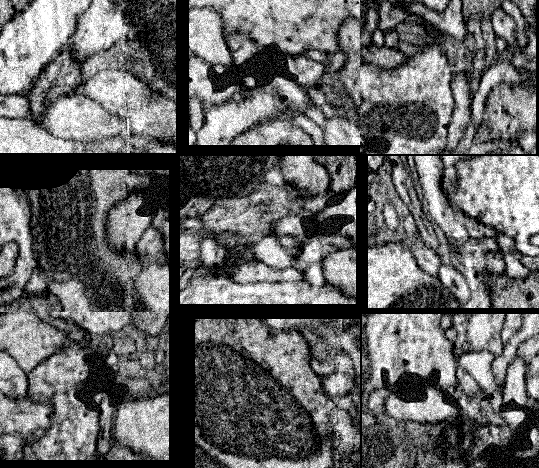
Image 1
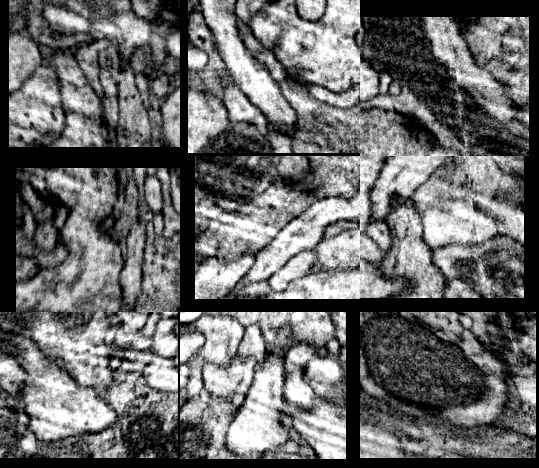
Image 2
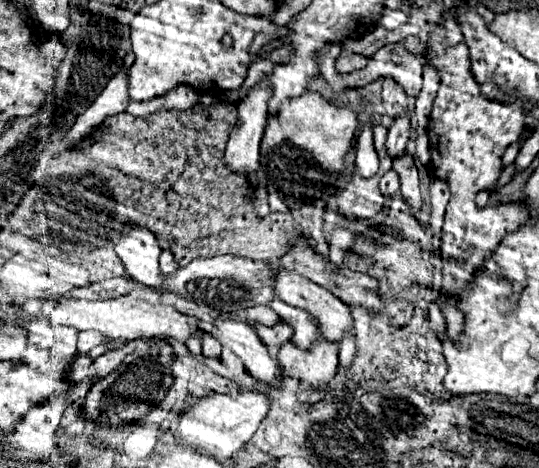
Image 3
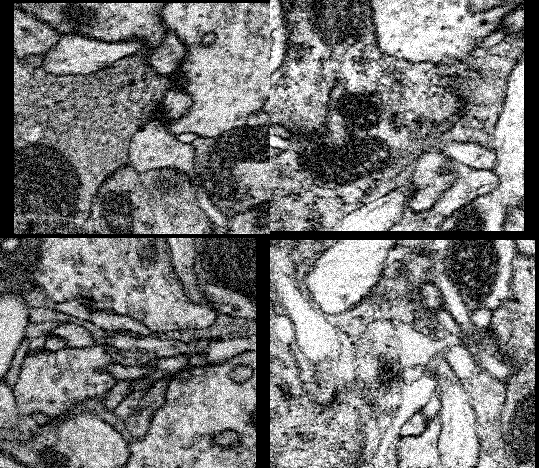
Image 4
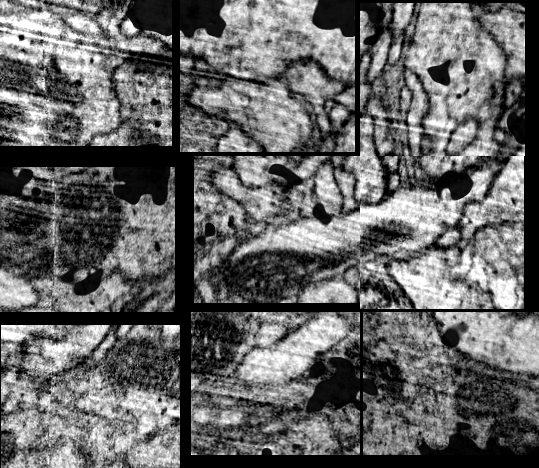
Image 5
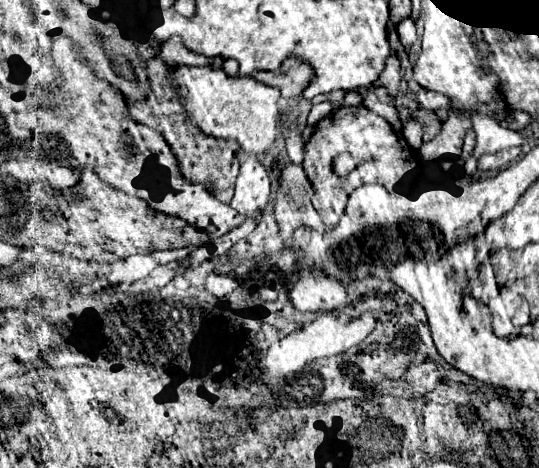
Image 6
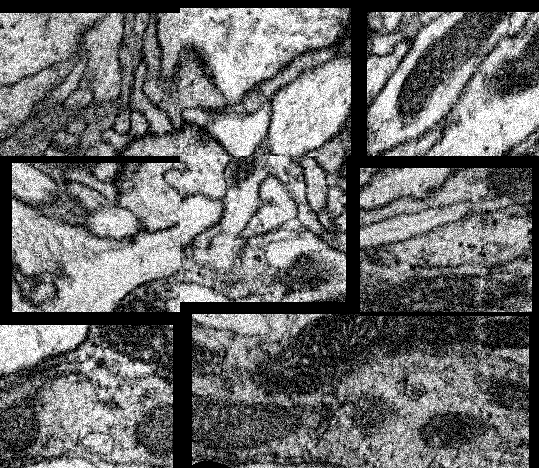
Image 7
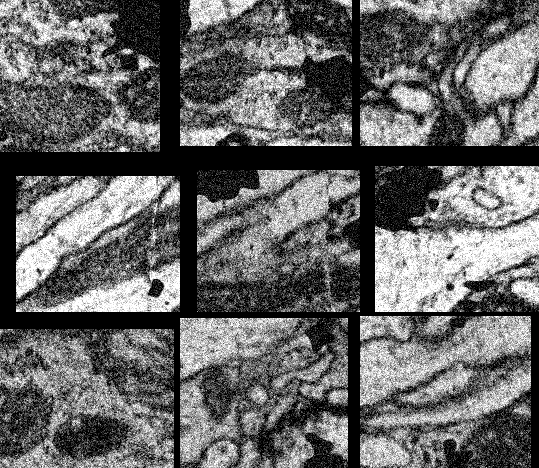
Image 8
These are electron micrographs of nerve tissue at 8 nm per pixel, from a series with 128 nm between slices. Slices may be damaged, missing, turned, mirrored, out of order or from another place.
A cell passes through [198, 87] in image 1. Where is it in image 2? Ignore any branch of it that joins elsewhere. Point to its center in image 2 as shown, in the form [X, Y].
[235, 381]

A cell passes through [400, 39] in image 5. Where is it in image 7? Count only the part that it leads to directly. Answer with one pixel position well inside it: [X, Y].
[143, 17]

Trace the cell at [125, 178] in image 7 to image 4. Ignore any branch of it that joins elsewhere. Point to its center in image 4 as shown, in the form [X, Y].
[47, 383]

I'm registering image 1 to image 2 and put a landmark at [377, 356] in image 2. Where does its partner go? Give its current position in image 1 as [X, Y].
[199, 381]

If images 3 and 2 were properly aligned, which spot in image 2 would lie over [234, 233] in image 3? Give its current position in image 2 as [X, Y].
[317, 210]

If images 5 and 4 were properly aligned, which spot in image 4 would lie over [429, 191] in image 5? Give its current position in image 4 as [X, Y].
[36, 287]

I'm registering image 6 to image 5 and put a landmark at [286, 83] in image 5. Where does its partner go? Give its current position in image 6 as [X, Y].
[292, 85]

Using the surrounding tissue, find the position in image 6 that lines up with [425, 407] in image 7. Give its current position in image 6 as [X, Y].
[108, 407]

